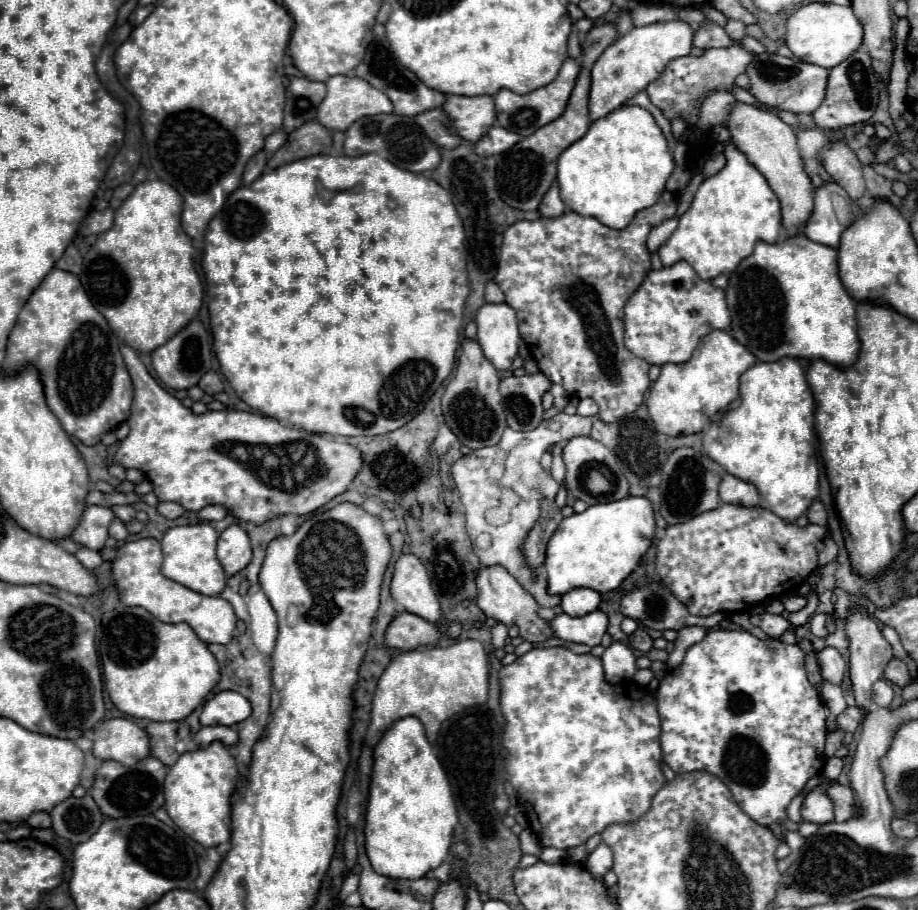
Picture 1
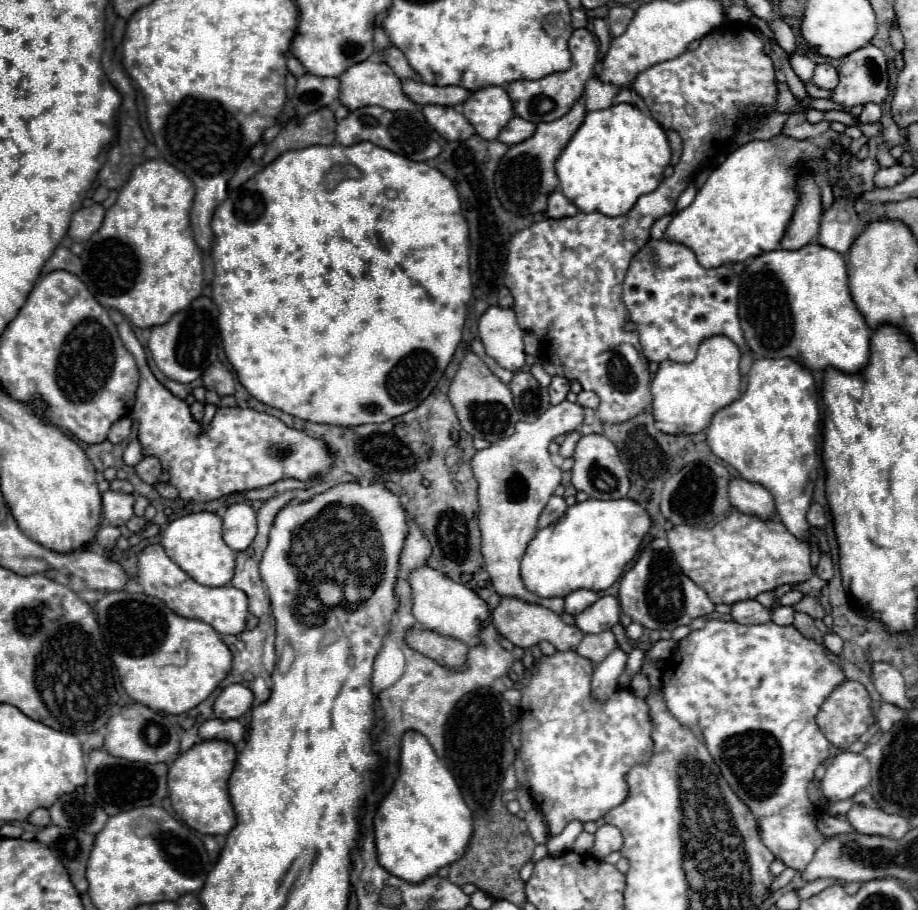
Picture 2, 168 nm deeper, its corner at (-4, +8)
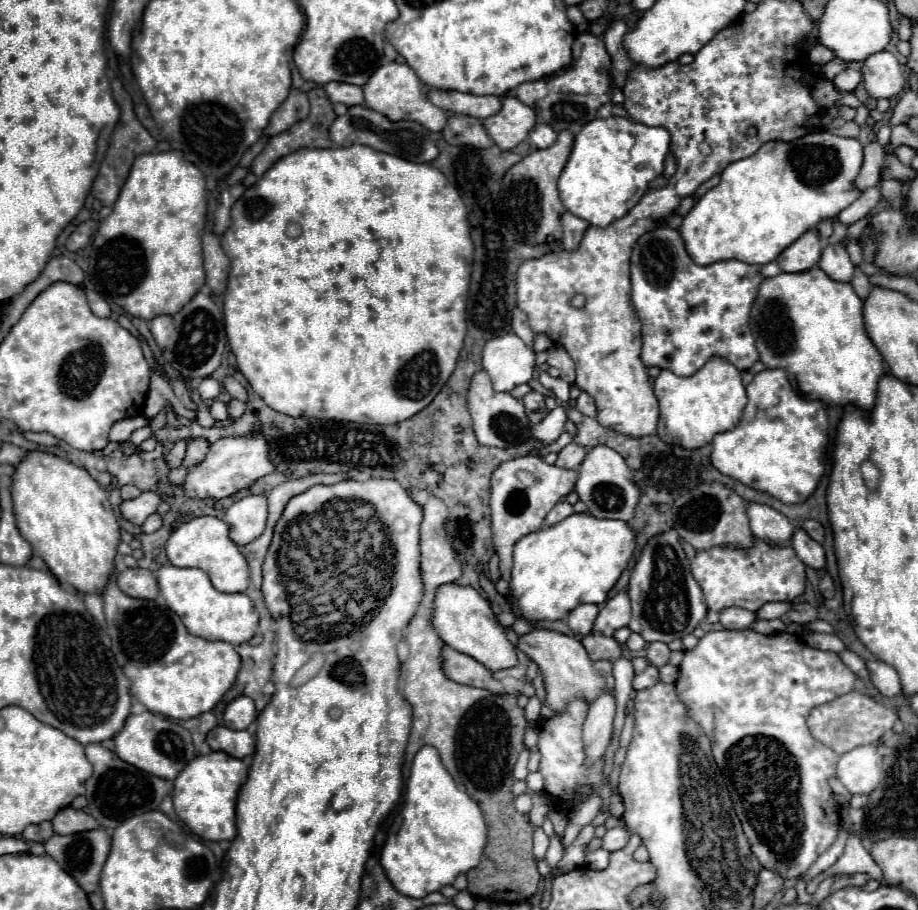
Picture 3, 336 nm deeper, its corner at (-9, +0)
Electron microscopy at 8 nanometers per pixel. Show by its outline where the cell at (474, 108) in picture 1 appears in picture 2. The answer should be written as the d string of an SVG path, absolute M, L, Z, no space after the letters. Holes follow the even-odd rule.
M490 86L472 92L470 100L462 104L462 112L474 126L476 134L484 140L496 140L498 132L514 116L514 106L510 104L510 96L504 88Z

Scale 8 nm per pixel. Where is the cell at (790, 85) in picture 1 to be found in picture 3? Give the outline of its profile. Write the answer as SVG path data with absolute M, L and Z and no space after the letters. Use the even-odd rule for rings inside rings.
M843 70L839 72L835 78L833 78L833 86L839 90L839 92L853 92L859 84L859 72L857 70Z

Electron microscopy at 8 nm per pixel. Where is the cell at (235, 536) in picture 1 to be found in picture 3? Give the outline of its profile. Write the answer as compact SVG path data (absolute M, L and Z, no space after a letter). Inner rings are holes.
M247 496L235 502L223 518L229 524L229 538L237 546L257 540L267 522L267 500L263 496Z

